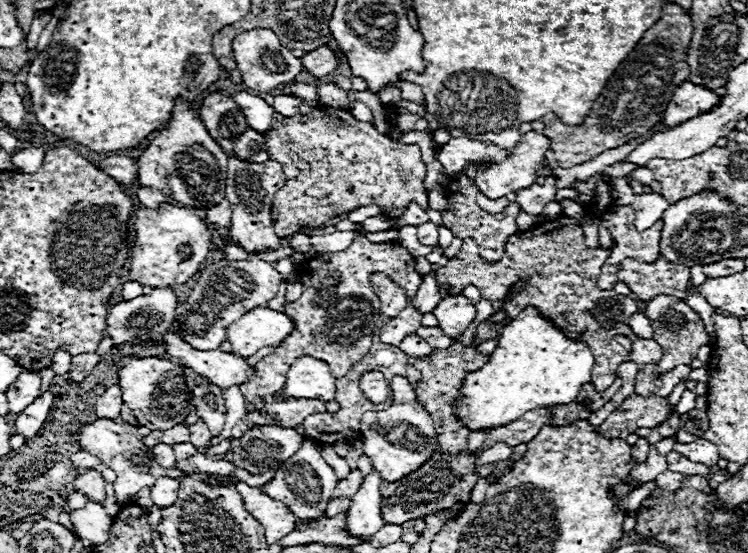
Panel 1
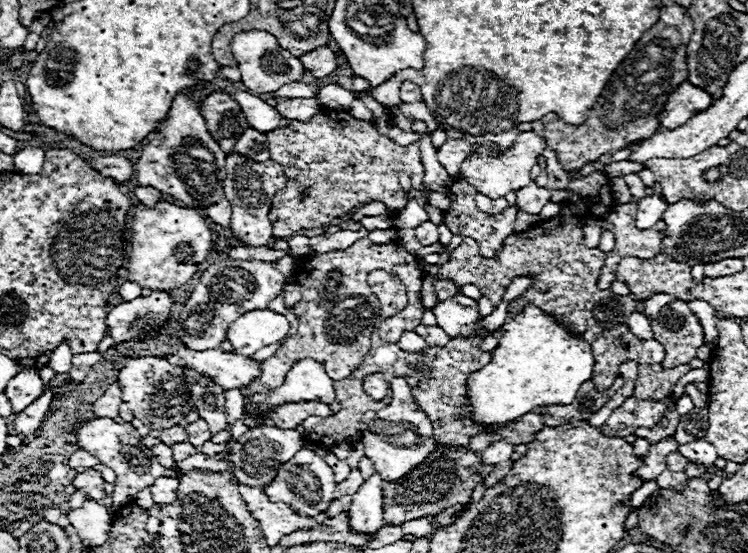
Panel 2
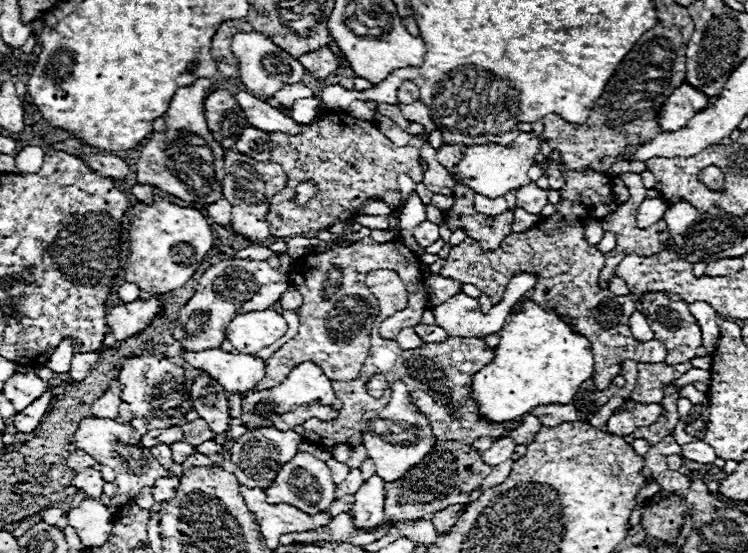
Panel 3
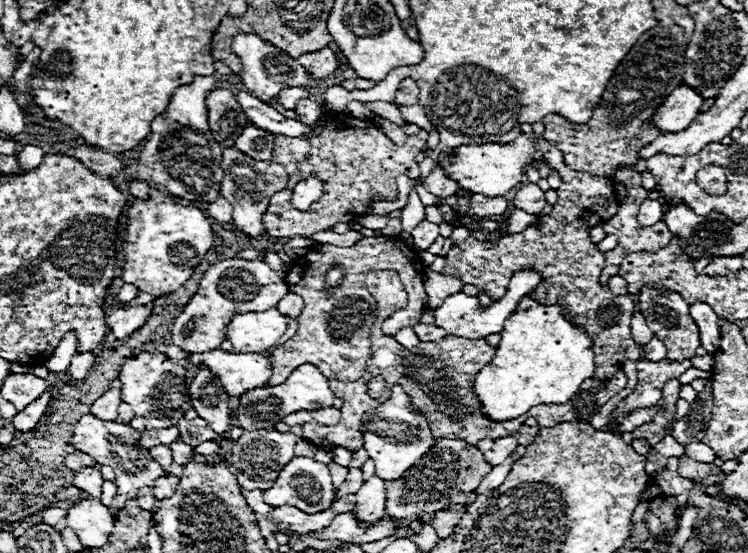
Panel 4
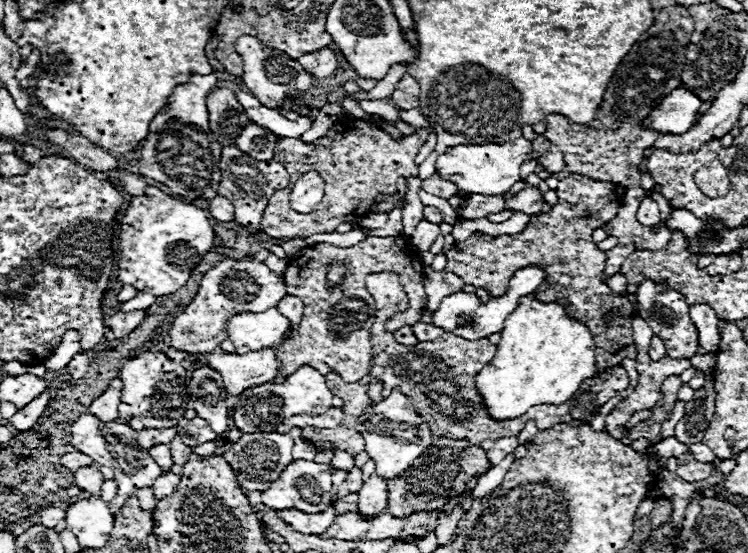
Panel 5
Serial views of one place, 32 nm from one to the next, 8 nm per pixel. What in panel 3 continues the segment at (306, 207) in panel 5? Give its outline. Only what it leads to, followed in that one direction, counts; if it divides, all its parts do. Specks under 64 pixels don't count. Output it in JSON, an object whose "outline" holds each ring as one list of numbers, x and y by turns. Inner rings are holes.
{"outline":[[304,182,304,184,300,184,298,186,298,190,296,190,296,204,298,206,306,206,314,196,318,194,318,186,314,184,314,182]]}

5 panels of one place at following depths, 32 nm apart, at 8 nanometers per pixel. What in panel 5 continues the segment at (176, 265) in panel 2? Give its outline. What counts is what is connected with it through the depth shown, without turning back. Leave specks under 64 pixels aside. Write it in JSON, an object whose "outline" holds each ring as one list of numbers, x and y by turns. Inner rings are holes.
{"outline":[[148,186,144,196,132,196,126,210,118,216,118,280,122,286,134,286,138,292,148,292,152,296,168,296,186,284,192,270,200,264,202,256,214,244,214,230,210,222,210,214,200,206,186,204,164,194,156,186]]}

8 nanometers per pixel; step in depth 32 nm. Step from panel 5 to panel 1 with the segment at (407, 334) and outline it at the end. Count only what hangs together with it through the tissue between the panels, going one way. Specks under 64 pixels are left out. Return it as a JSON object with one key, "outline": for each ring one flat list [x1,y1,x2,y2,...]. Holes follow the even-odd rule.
{"outline":[[416,334,404,336,404,340,400,342,400,348,402,348,406,354,410,354,410,356,428,356,430,350,432,350,432,348,430,348,420,336,416,336]]}

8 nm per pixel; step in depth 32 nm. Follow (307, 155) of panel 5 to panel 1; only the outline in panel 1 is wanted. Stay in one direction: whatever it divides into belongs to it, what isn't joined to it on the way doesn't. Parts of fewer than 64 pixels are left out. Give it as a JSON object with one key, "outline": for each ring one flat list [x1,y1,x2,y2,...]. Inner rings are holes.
{"outline":[[318,106,310,116,286,118,282,114,276,114,276,126,268,130,264,138,268,142,270,158,280,162,284,166,284,174,288,176,286,186,276,192,272,202,272,224,276,236,280,238,298,234,306,224,320,228,330,218,344,216,350,210,368,204,380,204,390,218,402,216,410,202,418,202,422,208,428,206,428,194,424,188,426,166,422,162,420,148,416,144,392,142,388,136,380,134,372,122,360,122,348,110],[400,174,406,174,406,184,402,182]]}

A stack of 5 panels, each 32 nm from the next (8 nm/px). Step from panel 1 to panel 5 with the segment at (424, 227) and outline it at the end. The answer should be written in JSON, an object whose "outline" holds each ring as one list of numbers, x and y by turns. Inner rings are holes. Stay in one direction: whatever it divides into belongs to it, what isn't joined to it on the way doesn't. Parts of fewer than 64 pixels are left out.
{"outline":[[422,220,422,222,416,226,410,242,412,242,420,252,426,252,430,250,438,234,440,234,440,226,438,226,438,224,432,224,432,222,428,222,428,220]]}

